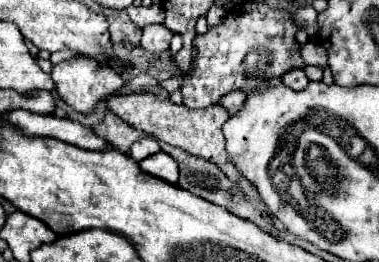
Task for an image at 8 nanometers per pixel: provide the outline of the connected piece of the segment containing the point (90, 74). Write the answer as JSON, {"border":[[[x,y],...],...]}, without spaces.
{"border":[[[76,56],[76,58],[56,64],[52,68],[50,76],[56,84],[56,92],[60,94],[60,98],[82,114],[90,112],[100,100],[106,100],[108,96],[120,92],[124,86],[124,80],[116,68],[112,68],[110,64],[100,64],[98,60],[90,60],[86,56]]]}

